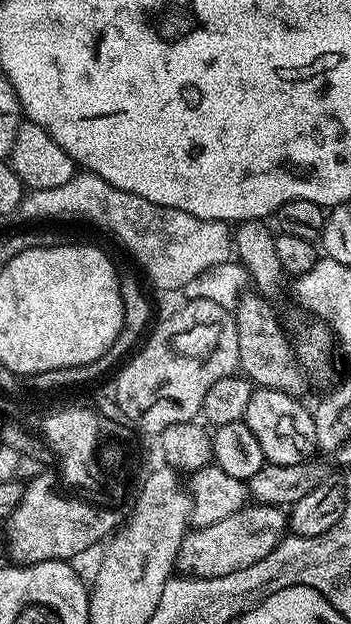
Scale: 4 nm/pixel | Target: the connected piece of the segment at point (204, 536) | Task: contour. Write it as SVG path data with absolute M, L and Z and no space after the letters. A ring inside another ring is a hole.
M254 502L213 525L188 530L181 541L178 570L187 577L208 579L237 573L237 569L249 569L249 565L257 565L261 557L269 557L288 531L289 515L284 508Z

